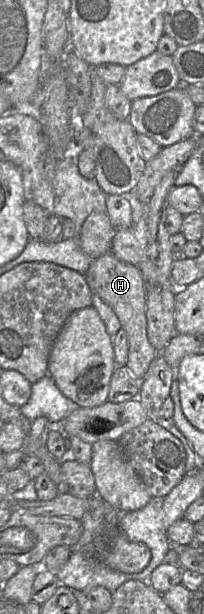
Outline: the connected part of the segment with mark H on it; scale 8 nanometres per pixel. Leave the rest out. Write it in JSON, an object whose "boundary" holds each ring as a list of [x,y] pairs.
{"boundary":[[[109,251],[91,261],[85,277],[92,294],[98,295],[112,308],[119,319],[121,328],[126,331],[128,357],[125,366],[136,379],[142,380],[150,364],[159,353],[150,344],[147,337],[146,295],[140,271],[134,265],[119,260]]]}

